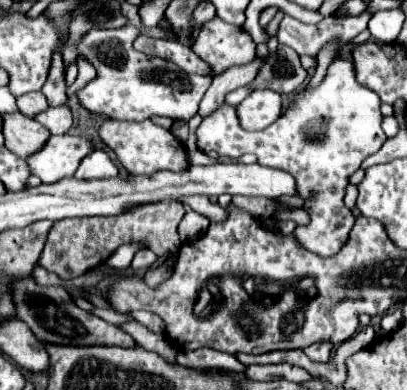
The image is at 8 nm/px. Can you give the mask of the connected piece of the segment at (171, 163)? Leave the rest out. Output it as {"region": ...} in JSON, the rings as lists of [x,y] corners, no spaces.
{"region":[[[106,120],[100,126],[100,138],[104,140],[106,146],[110,146],[116,152],[120,164],[130,174],[150,174],[150,172],[156,172],[158,168],[182,170],[182,168],[188,166],[184,146],[172,136],[170,130],[166,130],[162,126],[156,126],[152,120],[142,120],[142,122]]]}

